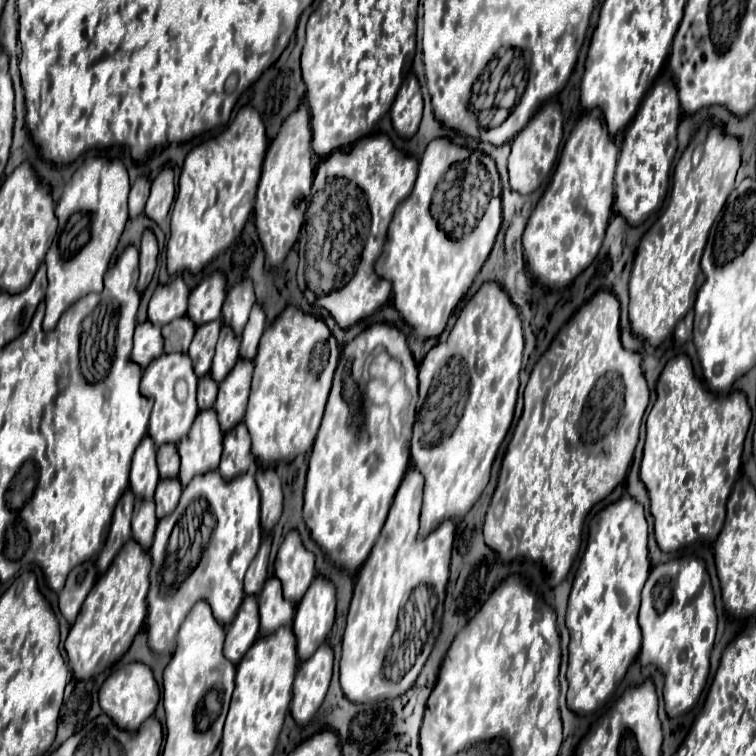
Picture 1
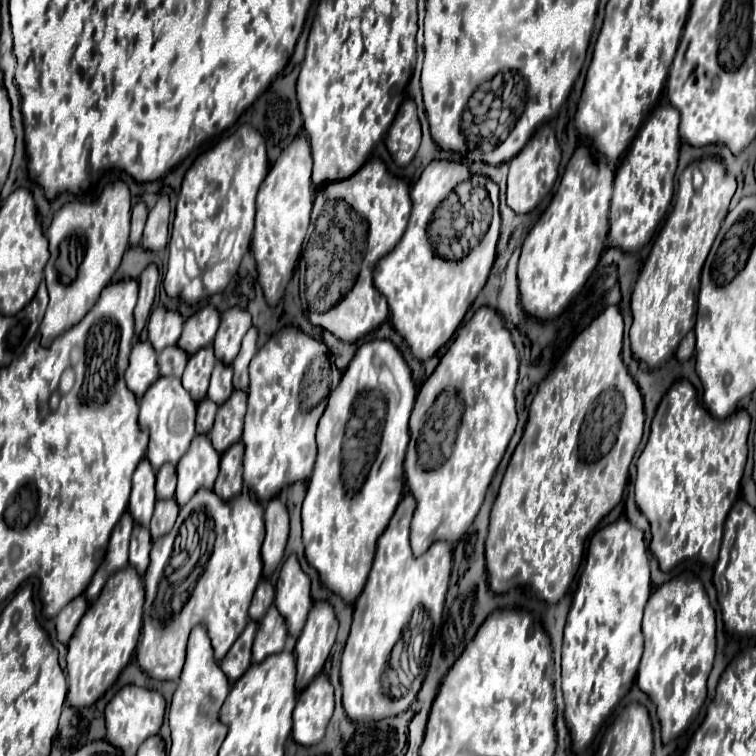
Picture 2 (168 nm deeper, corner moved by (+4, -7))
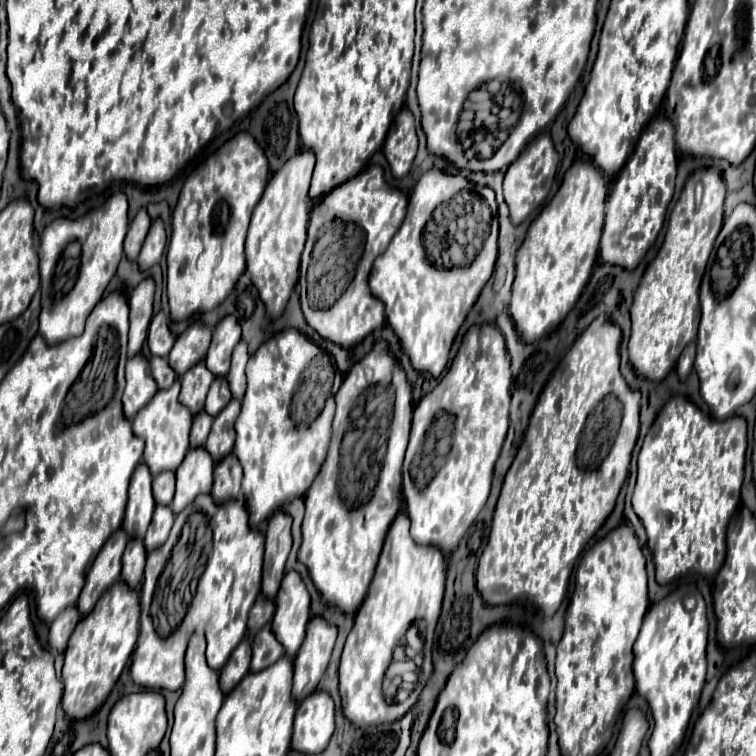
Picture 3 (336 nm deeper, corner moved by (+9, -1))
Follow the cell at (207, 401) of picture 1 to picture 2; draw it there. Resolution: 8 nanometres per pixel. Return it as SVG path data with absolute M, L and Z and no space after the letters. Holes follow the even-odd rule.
M209 399L197 405L197 433L199 435L207 435L211 431L213 421L215 421L215 411L217 411L217 405Z

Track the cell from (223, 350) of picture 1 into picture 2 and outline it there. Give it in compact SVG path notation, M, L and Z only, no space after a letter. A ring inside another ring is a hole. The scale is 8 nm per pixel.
M217 363L215 369L213 369L213 375L211 375L211 385L209 385L209 393L207 397L217 403L217 405L223 405L231 393L233 393L233 385L231 385L231 375L233 375L233 369L229 365L223 365L223 363Z

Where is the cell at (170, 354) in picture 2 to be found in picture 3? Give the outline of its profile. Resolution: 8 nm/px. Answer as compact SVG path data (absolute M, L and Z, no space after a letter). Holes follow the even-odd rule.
M150 357L150 373L156 379L158 387L170 387L176 379L176 371L168 365L164 357Z

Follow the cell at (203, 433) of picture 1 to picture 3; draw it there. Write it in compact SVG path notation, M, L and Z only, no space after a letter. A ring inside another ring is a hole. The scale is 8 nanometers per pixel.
M190 447L182 465L176 469L176 495L172 511L180 513L200 493L210 493L214 461L202 447Z

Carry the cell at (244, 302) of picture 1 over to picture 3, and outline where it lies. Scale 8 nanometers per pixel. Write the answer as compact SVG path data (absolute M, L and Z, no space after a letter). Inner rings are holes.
M226 315L212 333L212 345L206 355L206 367L216 375L224 377L230 369L230 355L240 341L240 323L236 317Z

